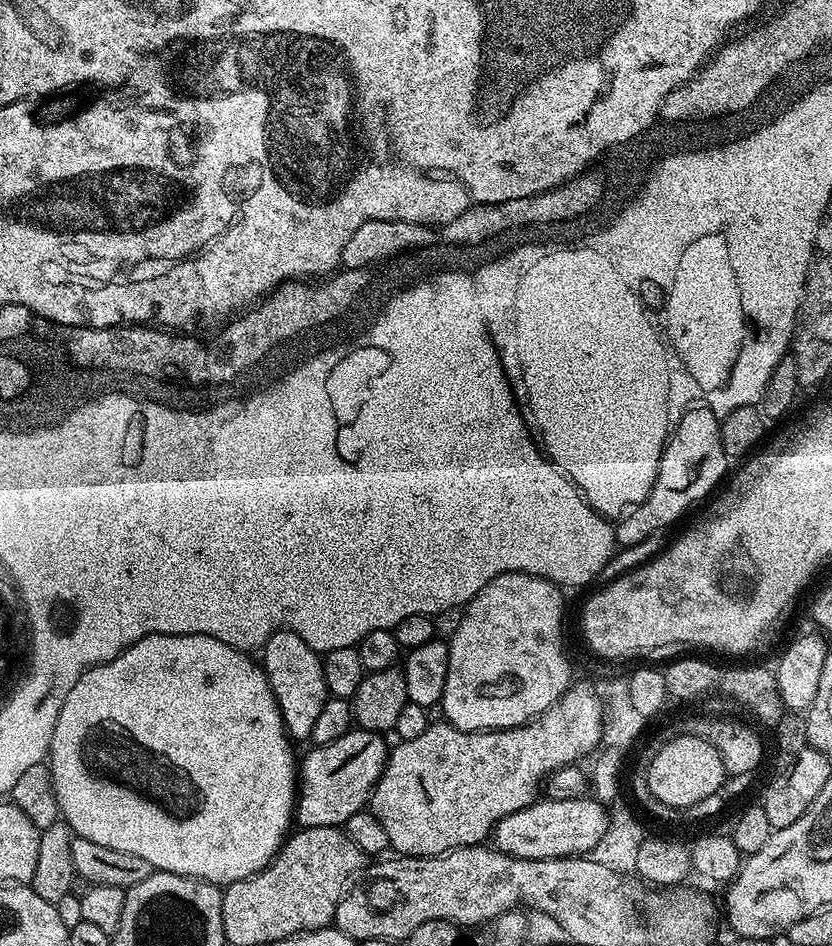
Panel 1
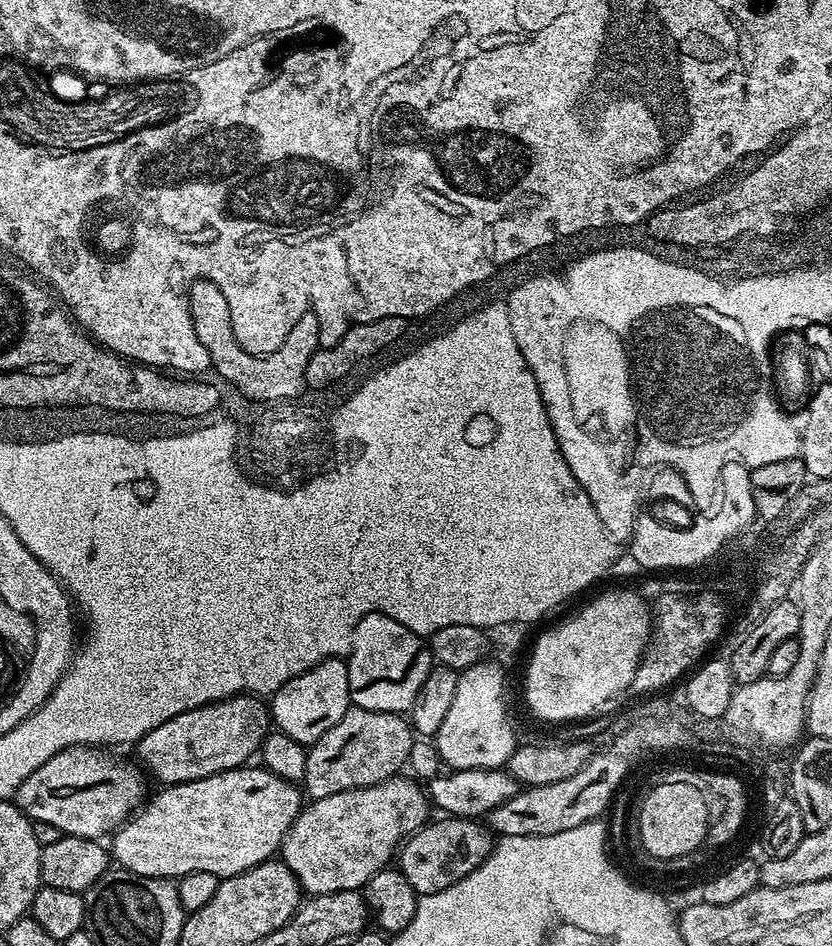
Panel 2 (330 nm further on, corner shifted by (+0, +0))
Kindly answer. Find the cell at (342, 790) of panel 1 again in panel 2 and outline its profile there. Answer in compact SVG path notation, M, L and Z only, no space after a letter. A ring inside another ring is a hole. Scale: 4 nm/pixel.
M263 766L252 767L235 768L219 772L210 778L198 778L194 782L161 787L161 792L153 800L151 797L111 833L111 859L115 863L117 860L120 863L117 865L123 871L133 872L136 876L165 878L183 878L195 872L227 878L273 859L284 843L285 834L302 811L302 792L293 781L283 780L270 769Z

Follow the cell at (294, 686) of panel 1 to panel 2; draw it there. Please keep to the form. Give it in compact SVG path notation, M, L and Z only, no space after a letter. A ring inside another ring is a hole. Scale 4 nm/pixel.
M241 694L228 700L204 704L162 722L162 726L150 730L150 734L136 741L135 759L151 779L153 776L161 780L161 785L185 784L245 767L251 761L248 759L261 751L264 737L269 731L269 705L263 699Z

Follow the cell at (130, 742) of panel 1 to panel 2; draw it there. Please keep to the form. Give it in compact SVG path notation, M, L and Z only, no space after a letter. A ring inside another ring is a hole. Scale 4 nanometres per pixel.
M81 746L67 748L54 754L50 762L38 766L38 770L34 770L34 774L30 774L30 778L26 778L22 786L18 786L14 797L16 807L29 820L37 824L54 826L65 836L81 836L87 840L107 837L145 803L144 780L146 781L146 776L135 763L132 763L133 765L116 764L115 758L107 756L104 752L107 751L96 746Z

